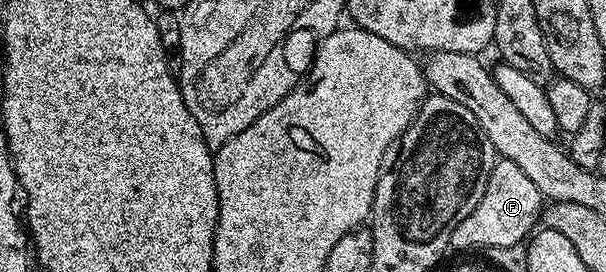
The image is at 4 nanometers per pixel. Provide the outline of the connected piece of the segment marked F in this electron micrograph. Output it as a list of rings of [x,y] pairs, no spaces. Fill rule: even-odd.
[[[505,159],[495,160],[480,203],[476,203],[472,215],[468,215],[468,219],[464,219],[464,223],[452,231],[450,249],[482,251],[490,247],[512,247],[513,244],[523,243],[535,232],[543,213],[544,198],[536,183],[532,183],[532,179],[528,179],[528,175],[524,175],[516,163]]]

